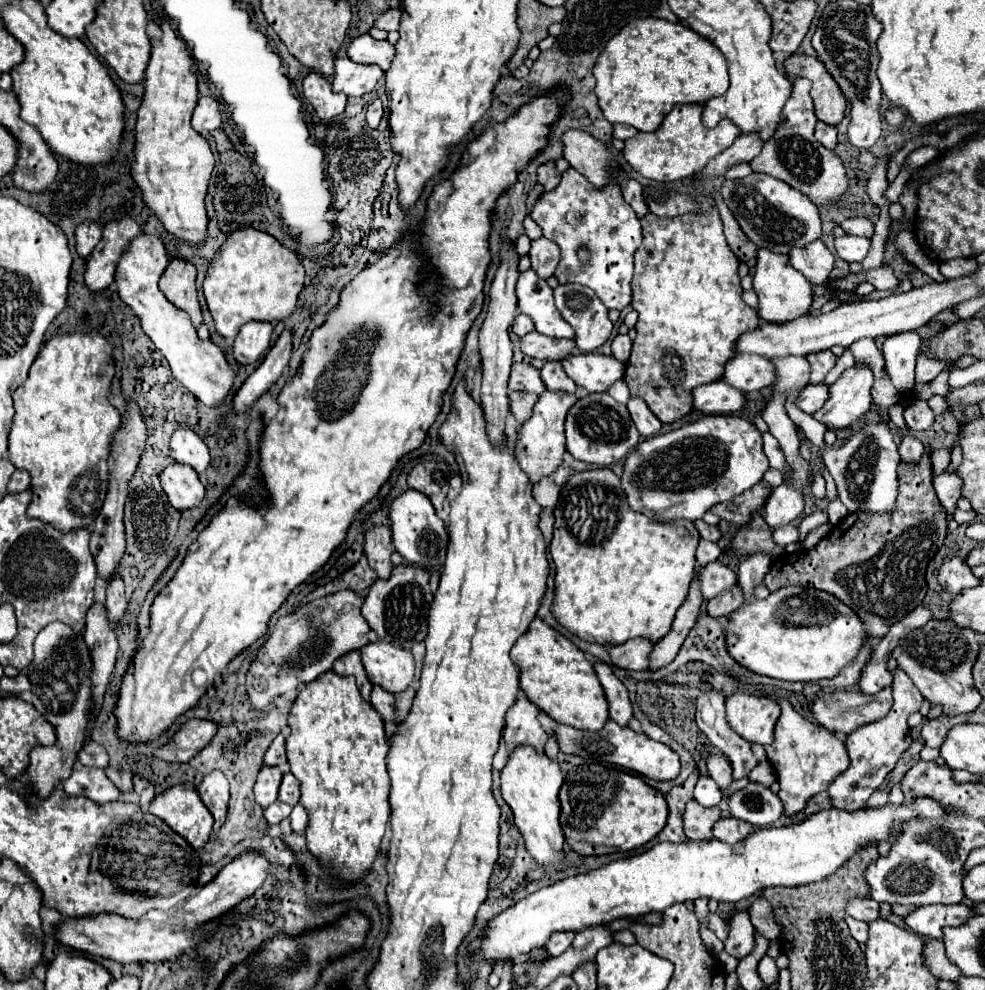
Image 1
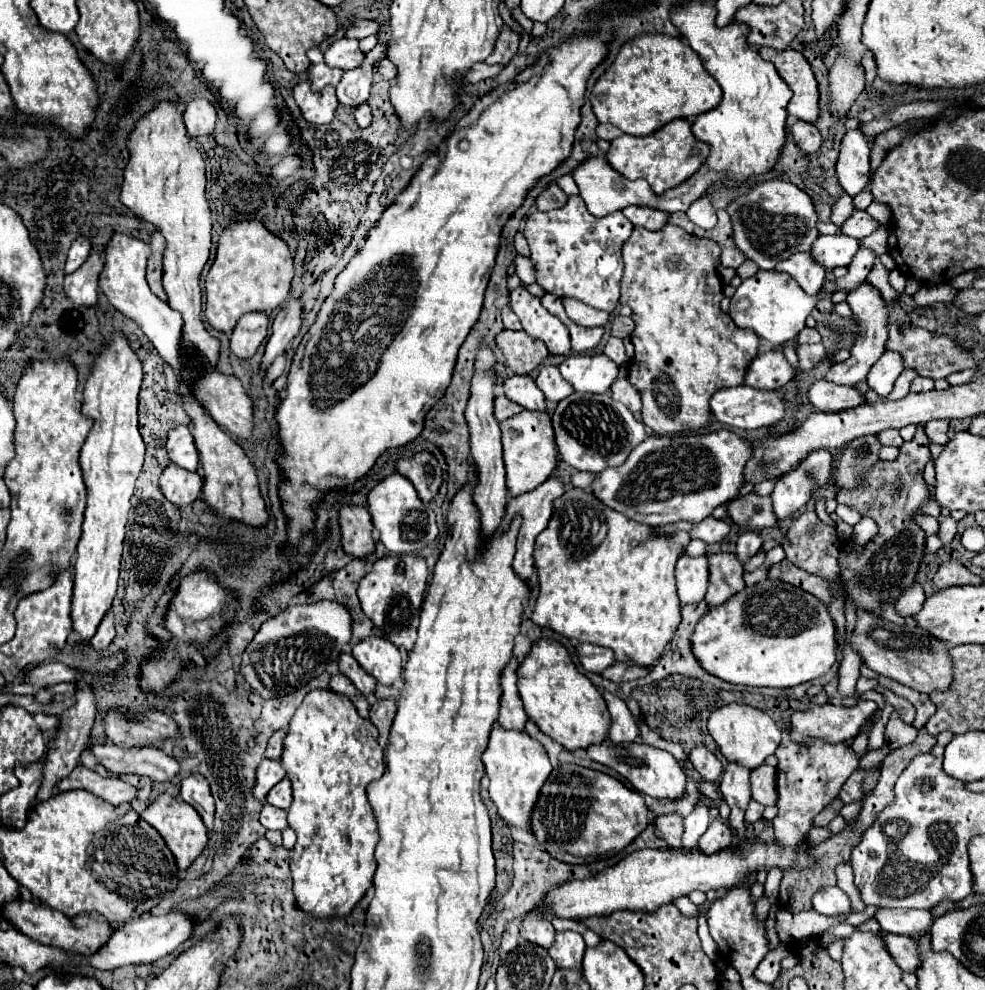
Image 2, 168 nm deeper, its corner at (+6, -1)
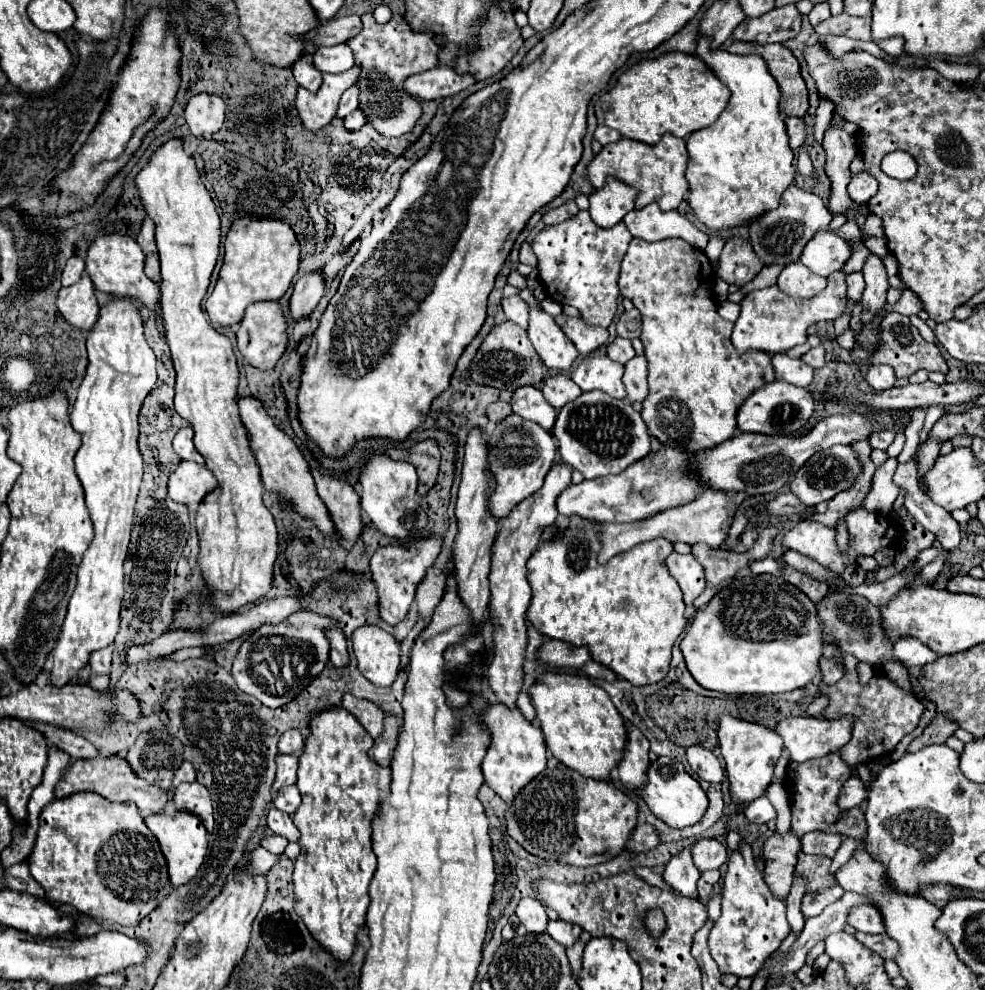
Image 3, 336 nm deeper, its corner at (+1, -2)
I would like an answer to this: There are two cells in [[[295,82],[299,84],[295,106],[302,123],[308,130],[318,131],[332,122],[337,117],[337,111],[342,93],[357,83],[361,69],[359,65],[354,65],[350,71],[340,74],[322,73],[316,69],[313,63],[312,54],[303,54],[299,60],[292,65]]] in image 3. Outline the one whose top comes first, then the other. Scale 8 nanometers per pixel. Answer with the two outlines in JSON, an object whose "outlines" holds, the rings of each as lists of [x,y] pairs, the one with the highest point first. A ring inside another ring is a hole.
{"outlines":[[[[303,54],[299,60],[292,65],[295,82],[310,92],[319,90],[323,82],[323,73],[314,66],[313,55]]],[[[354,65],[350,71],[340,74],[323,73],[322,85],[316,92],[299,86],[295,106],[304,126],[318,131],[329,125],[337,117],[342,93],[357,83],[360,74],[359,65]]]]}

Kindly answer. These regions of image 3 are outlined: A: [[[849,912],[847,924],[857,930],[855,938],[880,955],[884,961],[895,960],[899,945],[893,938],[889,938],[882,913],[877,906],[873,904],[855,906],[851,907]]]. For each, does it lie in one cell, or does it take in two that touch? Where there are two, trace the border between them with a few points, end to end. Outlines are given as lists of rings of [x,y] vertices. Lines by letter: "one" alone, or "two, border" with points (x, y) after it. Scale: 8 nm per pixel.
A: two, border (857, 931), (872, 933), (886, 933)

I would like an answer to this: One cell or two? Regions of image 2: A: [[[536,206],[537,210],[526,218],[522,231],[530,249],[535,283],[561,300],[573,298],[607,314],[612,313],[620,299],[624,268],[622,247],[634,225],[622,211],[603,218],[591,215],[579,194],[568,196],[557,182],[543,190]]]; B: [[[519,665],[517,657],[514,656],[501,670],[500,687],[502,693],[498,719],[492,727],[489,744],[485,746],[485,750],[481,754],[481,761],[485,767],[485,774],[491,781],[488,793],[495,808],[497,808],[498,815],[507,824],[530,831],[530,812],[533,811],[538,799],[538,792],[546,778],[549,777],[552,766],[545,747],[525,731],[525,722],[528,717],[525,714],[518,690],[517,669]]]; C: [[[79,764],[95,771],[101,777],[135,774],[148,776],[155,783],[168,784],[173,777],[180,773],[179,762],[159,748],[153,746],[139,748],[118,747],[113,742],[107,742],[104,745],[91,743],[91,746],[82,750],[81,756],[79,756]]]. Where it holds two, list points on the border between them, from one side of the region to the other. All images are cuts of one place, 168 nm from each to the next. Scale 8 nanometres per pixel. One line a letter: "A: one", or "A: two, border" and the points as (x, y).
A: two, border (569, 196), (564, 204), (558, 208), (547, 211), (537, 210)
B: two, border (496, 724), (504, 728), (524, 731)
C: two, border (90, 746), (92, 754), (110, 775)

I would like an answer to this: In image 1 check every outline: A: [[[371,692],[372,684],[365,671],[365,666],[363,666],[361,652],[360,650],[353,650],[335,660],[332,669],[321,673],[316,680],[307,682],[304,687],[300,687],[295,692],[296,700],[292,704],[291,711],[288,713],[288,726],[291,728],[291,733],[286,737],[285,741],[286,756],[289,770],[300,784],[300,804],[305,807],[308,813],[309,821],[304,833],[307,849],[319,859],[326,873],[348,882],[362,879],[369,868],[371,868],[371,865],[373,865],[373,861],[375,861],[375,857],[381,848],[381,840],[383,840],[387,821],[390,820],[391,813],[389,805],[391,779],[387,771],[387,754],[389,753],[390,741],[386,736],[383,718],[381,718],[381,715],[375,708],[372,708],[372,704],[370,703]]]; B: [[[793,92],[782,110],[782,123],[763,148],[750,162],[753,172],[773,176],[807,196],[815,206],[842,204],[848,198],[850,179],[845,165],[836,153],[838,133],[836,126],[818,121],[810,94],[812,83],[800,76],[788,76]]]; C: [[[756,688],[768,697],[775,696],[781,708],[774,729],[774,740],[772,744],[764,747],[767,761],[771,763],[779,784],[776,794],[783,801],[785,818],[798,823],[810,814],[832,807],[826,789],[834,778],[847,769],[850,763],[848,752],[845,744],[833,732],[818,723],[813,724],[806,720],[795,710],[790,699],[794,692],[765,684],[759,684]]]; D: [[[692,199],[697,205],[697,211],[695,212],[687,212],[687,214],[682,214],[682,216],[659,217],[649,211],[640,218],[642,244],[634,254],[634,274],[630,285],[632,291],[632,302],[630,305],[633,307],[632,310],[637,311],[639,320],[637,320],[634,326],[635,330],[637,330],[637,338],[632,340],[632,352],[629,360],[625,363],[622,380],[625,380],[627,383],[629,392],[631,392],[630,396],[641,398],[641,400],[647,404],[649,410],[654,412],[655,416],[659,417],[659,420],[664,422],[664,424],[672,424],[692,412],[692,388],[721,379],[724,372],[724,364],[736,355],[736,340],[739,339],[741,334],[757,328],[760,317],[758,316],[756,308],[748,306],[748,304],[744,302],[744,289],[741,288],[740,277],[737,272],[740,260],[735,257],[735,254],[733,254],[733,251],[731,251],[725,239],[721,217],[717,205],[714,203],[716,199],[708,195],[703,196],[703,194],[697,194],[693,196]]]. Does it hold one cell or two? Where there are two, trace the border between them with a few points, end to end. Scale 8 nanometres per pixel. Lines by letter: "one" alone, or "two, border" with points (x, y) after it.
A: two, border (331, 669), (340, 675), (353, 676), (358, 691), (369, 701)
B: two, border (817, 120), (813, 131), (814, 136), (826, 147), (835, 151)
C: two, border (825, 791), (815, 793), (792, 818)
D: one

